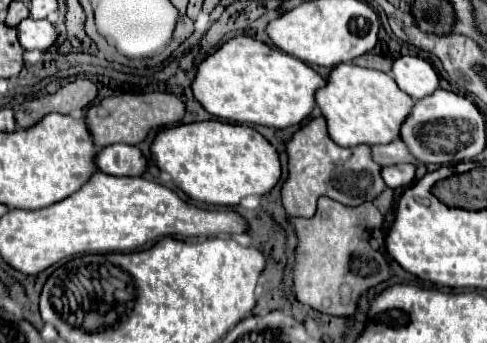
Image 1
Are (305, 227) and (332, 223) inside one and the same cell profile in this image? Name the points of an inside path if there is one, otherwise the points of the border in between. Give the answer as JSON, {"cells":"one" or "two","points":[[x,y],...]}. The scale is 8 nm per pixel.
{"cells":"one","points":[[320,232]]}

